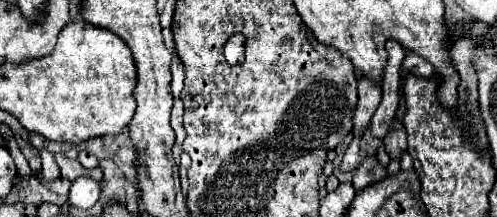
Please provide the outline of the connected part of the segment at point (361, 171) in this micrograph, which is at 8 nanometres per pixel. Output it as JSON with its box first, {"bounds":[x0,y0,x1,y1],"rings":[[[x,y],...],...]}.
{"bounds":[352,156,386,192],"rings":[[[370,156],[370,158],[364,158],[362,164],[354,170],[352,184],[354,184],[356,192],[360,192],[360,190],[364,190],[364,186],[370,186],[382,178],[386,178],[386,170],[378,164],[378,160],[374,156]]]}

